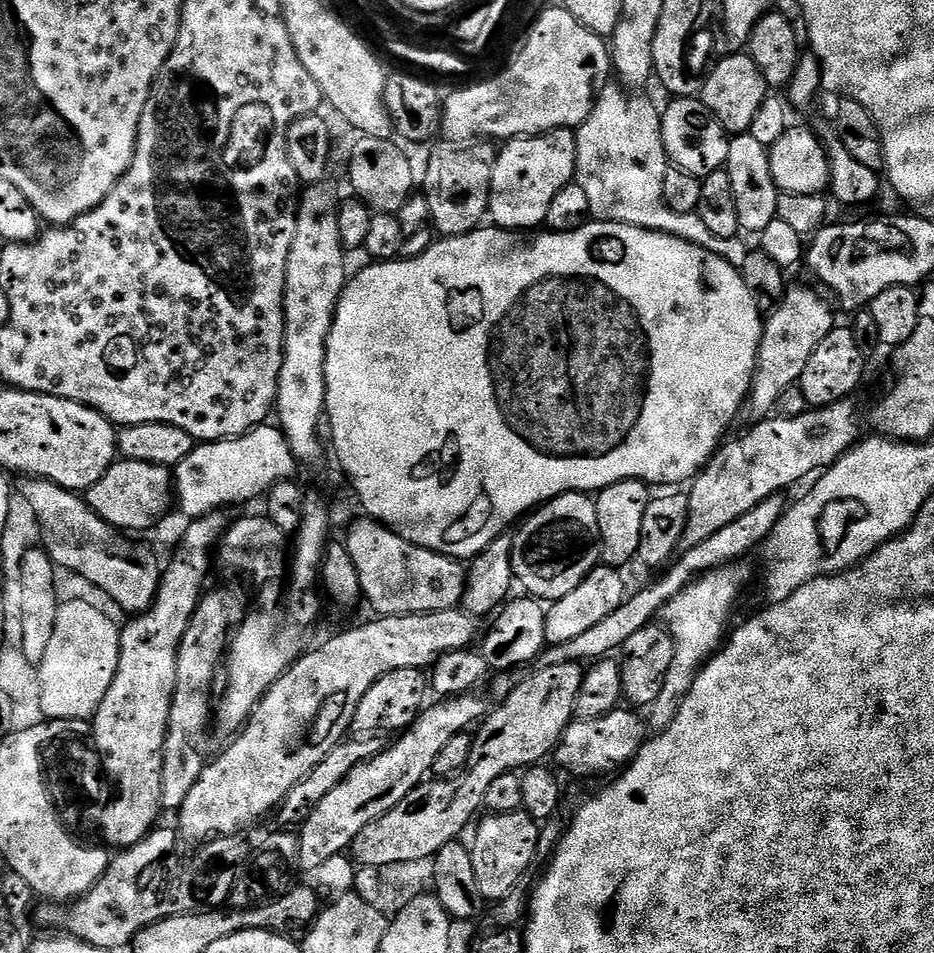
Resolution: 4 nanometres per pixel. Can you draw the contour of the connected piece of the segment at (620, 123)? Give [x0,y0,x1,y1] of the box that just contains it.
[575,82,750,268]

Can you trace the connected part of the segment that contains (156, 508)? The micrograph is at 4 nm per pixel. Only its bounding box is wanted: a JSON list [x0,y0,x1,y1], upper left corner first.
[86,459,174,534]

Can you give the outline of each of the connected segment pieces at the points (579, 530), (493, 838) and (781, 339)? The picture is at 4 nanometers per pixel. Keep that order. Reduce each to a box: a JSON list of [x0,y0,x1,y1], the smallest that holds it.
[[512,492,600,602],[470,810,541,902],[746,287,834,422]]

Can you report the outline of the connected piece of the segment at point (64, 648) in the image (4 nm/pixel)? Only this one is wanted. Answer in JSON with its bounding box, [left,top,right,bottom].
[38,600,120,721]

